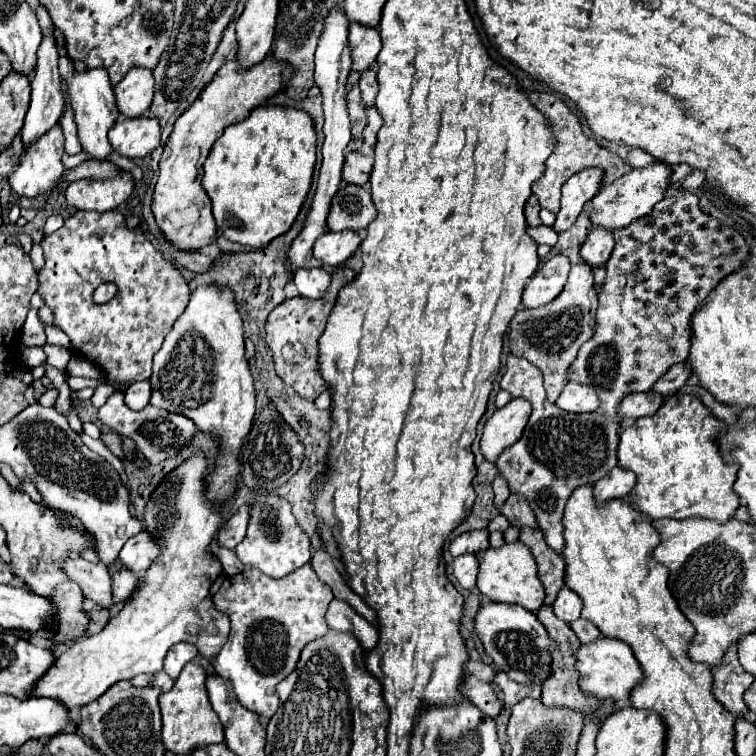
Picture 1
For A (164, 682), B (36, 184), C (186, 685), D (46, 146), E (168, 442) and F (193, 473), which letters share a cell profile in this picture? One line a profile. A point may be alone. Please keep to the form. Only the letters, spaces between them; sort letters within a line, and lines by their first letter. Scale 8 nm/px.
A
B D
C
E
F

